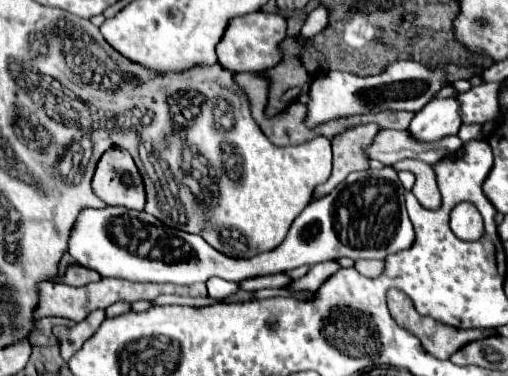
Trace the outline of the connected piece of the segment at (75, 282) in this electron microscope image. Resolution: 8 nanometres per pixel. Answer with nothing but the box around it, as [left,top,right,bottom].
[57,266,101,286]

